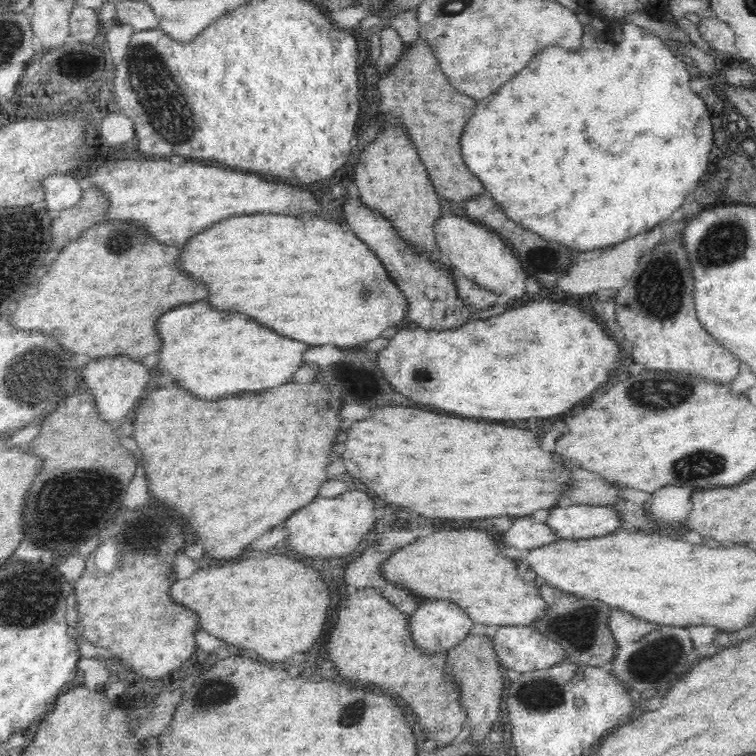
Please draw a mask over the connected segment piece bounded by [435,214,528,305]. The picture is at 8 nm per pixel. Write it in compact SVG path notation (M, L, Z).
M441 216L435 227L437 245L445 262L460 275L468 277L480 287L498 294L509 305L526 293L527 272L511 246L490 228L478 224L468 216Z

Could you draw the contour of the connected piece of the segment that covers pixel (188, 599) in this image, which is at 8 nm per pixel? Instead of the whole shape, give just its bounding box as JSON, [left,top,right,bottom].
[172,554,330,663]

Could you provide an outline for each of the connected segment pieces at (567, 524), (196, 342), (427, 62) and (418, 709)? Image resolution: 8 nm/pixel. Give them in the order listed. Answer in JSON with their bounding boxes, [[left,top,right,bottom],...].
[[546,504,625,539],[156,300,311,400],[378,40,486,205],[326,588,468,749]]

